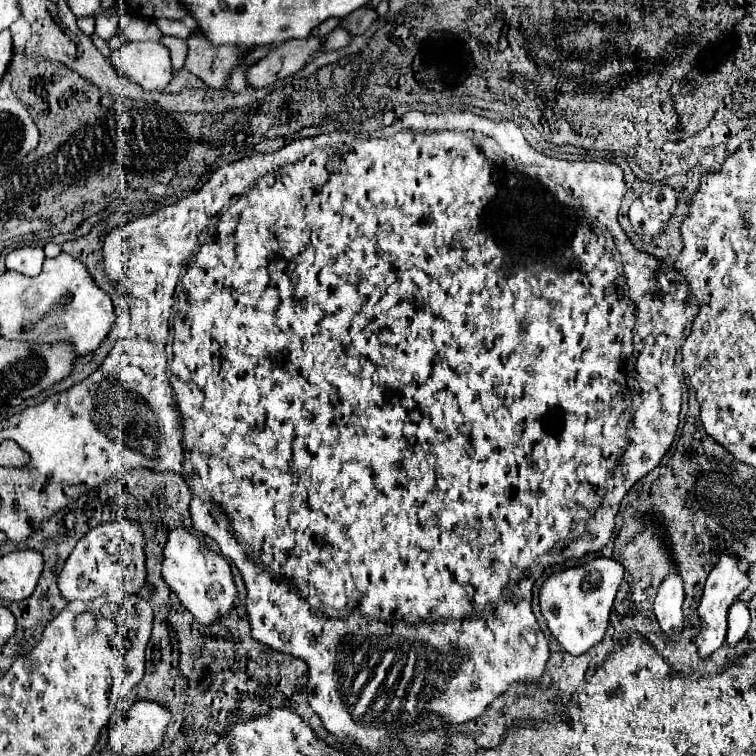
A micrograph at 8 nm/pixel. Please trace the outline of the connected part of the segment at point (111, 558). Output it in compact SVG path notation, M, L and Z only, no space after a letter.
M135 521L103 523L85 533L71 555L67 557L63 569L59 571L59 591L67 601L91 601L99 595L123 591L137 593L145 583L145 537Z

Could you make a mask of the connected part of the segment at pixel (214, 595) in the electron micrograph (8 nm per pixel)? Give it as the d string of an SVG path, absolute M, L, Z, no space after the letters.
M185 527L173 529L163 547L161 575L163 575L163 581L171 587L171 591L177 593L181 603L195 615L195 619L199 623L211 625L229 613L237 591L235 591L235 583L233 583L233 575L227 559L215 553L213 549L207 549L201 543L203 541L195 537L189 529Z

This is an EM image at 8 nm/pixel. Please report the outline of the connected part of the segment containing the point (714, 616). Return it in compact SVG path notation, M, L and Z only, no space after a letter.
M721 555L719 561L713 565L713 569L707 575L705 587L703 587L703 595L699 599L697 605L697 613L701 617L701 631L695 637L695 645L697 645L697 655L701 659L707 659L715 649L719 649L725 643L725 633L727 633L727 611L731 607L731 603L739 597L739 593L747 587L749 579L747 573L743 573L737 565L737 559L731 555Z

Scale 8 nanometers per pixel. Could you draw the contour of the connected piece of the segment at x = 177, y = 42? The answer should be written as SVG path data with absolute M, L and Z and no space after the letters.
M163 37L161 43L169 49L171 53L171 65L173 69L181 69L183 63L185 63L185 55L187 55L187 41L183 39L177 39L177 37Z

